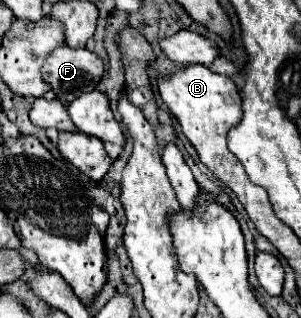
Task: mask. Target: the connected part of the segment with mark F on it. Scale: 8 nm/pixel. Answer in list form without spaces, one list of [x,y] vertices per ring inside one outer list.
[[[55,48],[41,68],[41,78],[53,88],[55,96],[69,104],[77,96],[91,92],[103,76],[103,62],[87,48]]]

